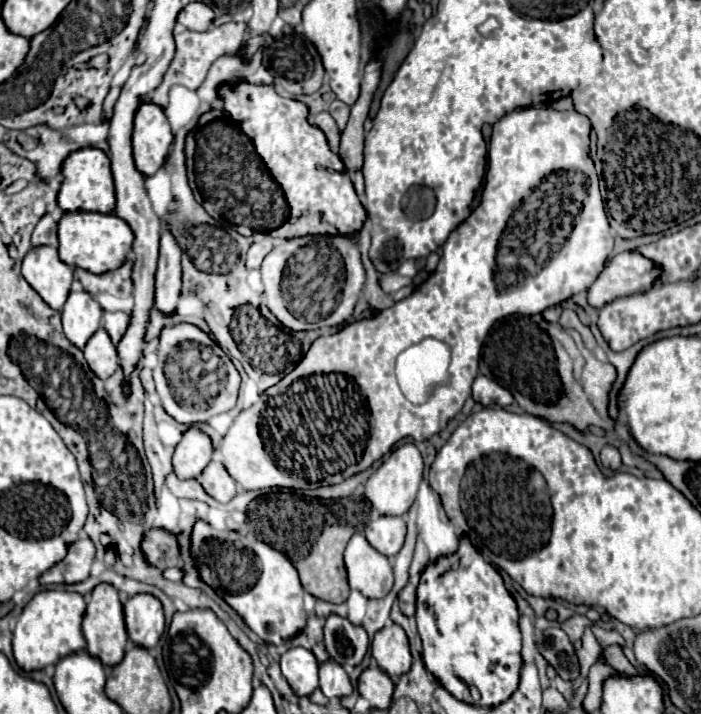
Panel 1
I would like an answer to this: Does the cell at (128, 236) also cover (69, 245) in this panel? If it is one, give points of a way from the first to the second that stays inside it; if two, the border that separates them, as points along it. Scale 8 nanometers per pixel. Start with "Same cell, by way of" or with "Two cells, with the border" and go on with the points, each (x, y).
Same cell, by way of (101, 227)

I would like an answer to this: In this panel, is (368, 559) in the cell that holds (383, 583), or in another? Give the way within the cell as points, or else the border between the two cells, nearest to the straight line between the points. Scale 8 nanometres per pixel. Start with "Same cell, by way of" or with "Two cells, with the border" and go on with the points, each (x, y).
Same cell, by way of (379, 570)

